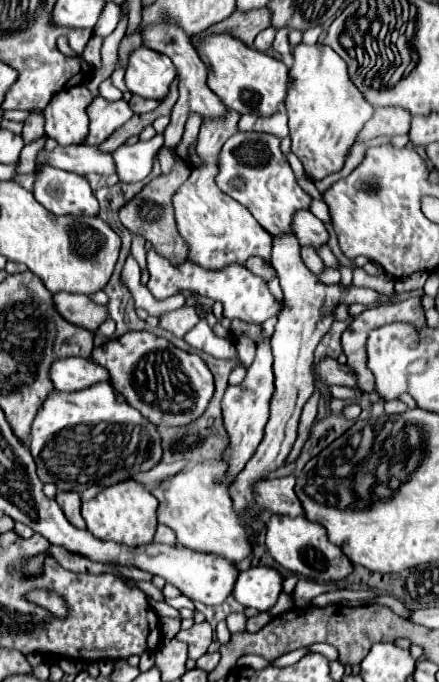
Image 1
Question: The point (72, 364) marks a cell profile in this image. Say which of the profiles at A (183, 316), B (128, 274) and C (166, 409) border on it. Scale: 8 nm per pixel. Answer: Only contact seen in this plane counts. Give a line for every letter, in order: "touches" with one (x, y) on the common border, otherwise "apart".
A: apart
B: apart
C: touches (101, 366)

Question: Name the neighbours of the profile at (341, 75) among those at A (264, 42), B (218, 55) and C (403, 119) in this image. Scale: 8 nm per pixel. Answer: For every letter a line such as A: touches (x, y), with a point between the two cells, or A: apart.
A: apart
B: touches (288, 83)
C: touches (364, 124)

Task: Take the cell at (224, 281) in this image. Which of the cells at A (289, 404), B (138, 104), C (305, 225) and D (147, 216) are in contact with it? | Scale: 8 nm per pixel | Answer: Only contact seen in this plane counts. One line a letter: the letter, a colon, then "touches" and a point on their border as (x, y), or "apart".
A: touches (282, 308)
B: apart
C: apart
D: touches (168, 258)

